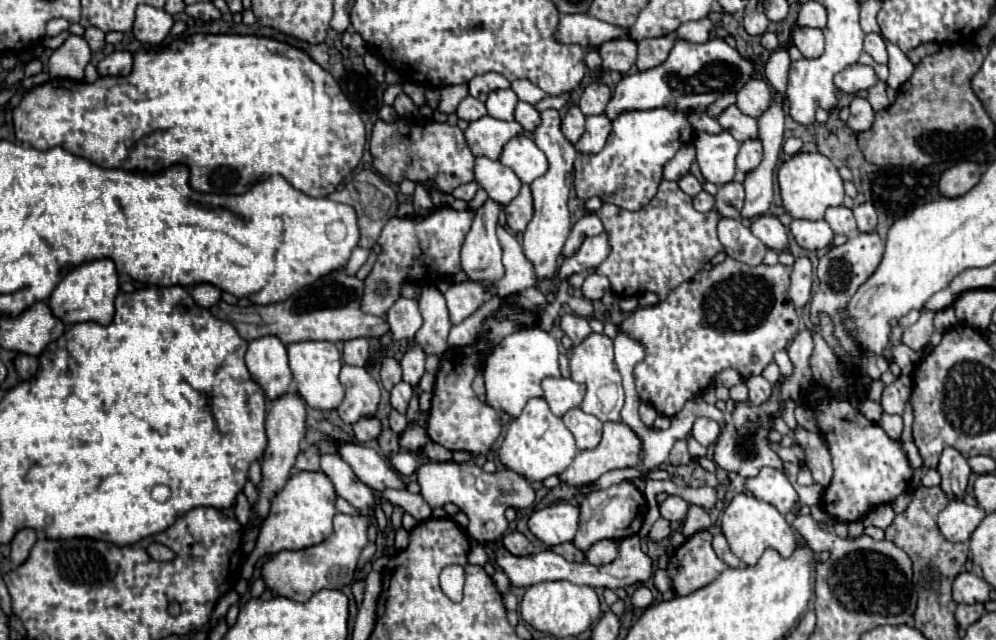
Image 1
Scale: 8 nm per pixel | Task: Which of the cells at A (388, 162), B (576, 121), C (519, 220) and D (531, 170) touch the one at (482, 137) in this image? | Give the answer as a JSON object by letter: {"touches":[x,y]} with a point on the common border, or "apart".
{"A":{"touches":[468,145]},"B":"apart","C":"apart","D":{"touches":[507,142]}}

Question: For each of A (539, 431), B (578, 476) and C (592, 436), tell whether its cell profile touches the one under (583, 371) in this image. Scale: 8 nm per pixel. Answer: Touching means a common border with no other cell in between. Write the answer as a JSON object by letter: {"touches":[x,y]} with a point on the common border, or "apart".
{"A":"apart","B":{"touches":[611,421]},"C":{"touches":[591,414]}}

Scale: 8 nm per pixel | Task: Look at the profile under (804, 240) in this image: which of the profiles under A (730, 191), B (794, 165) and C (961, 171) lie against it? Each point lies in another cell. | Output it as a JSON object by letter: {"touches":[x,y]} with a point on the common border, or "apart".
{"A":"apart","B":{"touches":[809,219]},"C":"apart"}

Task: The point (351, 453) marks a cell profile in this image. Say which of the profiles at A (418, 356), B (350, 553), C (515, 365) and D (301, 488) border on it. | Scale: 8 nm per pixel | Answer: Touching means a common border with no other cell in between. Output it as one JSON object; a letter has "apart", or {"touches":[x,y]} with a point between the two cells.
{"A":"apart","B":"apart","C":"apart","D":"apart"}

